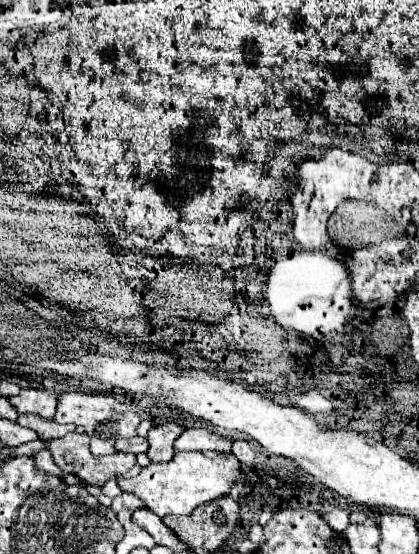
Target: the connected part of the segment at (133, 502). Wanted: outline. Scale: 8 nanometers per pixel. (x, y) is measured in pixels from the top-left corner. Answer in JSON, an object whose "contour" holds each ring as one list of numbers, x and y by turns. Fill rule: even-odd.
{"contour":[[119,496,119,498,113,498,113,510,119,512,119,508,139,508,143,506,135,496]]}

